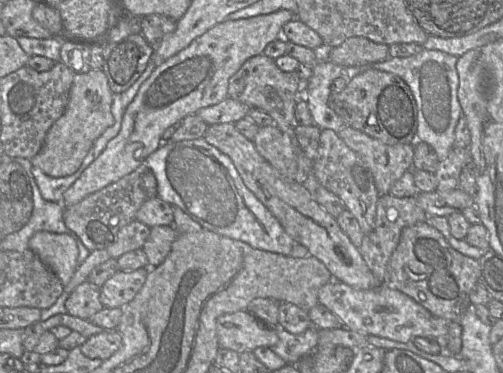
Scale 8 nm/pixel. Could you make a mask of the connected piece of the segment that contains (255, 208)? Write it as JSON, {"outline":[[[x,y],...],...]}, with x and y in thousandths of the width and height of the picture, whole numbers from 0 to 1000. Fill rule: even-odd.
{"outline":[[[404,367],[356,381],[326,378],[312,402],[308,402],[290,424],[286,442],[296,448],[310,475],[314,528],[340,550],[358,555],[386,592],[394,595],[406,614],[417,617],[459,641],[487,649],[507,668],[577,686],[586,646],[569,625],[557,595],[535,566],[535,560],[489,501],[461,429],[449,413],[441,410],[435,399],[410,381]]]}

